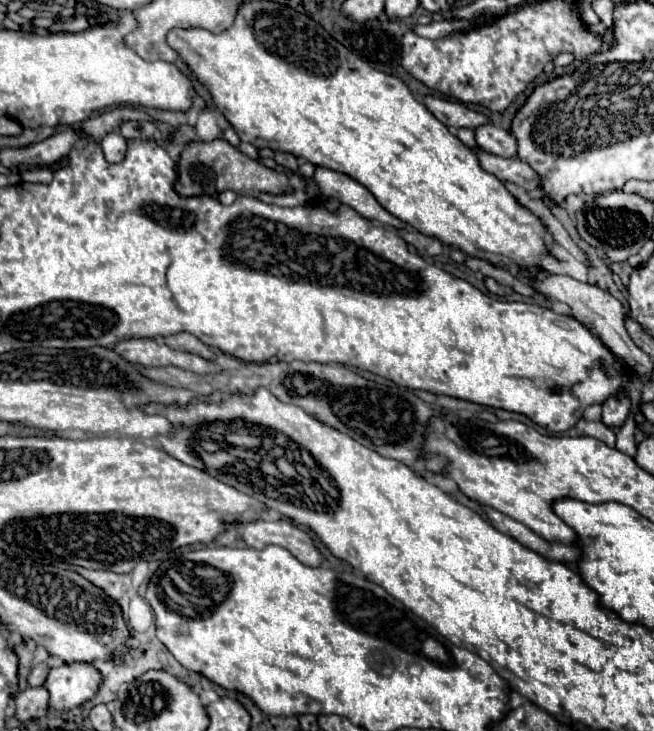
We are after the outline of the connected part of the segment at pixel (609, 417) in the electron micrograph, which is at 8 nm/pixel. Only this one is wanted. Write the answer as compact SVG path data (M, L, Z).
M626 392L612 396L602 404L602 422L614 430L622 428L628 414L630 414L630 400L628 400Z

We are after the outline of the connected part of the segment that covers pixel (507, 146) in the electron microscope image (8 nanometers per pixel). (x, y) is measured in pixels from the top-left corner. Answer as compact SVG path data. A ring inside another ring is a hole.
M486 124L476 128L474 132L476 132L476 142L484 152L490 152L502 158L516 156L516 138L508 130L502 130L494 124Z

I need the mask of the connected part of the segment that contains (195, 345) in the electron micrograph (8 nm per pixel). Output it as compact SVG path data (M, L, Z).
M180 332L180 334L174 334L174 336L166 336L162 342L164 342L168 348L172 348L172 350L192 352L192 354L204 356L206 360L210 360L210 358L216 356L216 354L214 354L206 344L202 344L196 336L188 334L188 332Z

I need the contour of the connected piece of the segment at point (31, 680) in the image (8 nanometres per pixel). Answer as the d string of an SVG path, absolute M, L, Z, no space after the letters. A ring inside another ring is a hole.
M38 664L32 668L30 676L28 676L28 684L30 686L42 686L46 682L46 676L50 672L50 666L48 664Z

